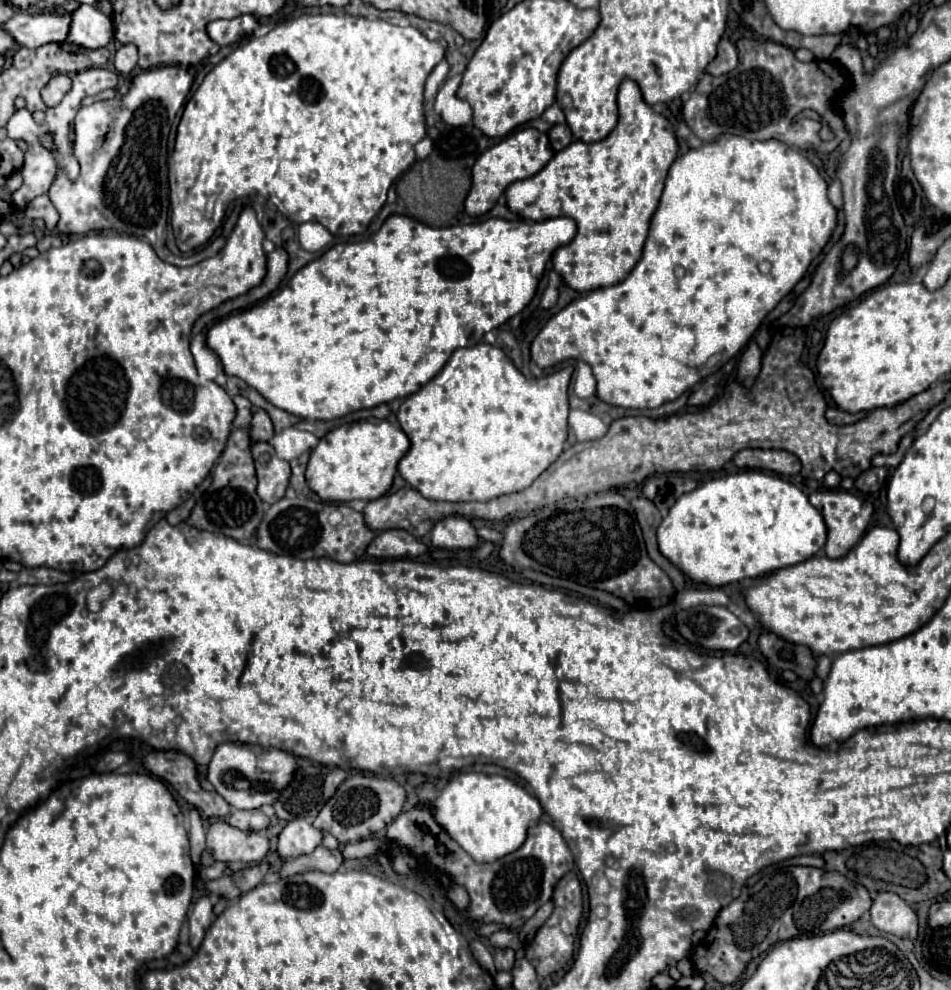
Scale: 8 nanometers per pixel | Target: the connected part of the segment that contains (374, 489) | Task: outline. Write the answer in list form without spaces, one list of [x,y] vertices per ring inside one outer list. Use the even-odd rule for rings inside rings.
[[[356,422],[352,426],[340,426],[330,430],[320,444],[312,450],[306,466],[306,482],[326,502],[350,502],[350,500],[374,500],[386,494],[392,486],[398,460],[410,448],[406,434],[386,422]]]

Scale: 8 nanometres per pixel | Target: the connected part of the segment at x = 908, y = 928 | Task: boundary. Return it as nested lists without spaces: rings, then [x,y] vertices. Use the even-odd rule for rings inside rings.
[[[880,892],[870,906],[870,924],[898,938],[914,940],[918,934],[918,918],[914,910],[894,892]]]

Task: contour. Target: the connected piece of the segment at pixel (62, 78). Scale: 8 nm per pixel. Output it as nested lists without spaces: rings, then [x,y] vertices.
[[[56,74],[44,88],[42,88],[42,100],[46,106],[56,106],[64,98],[64,94],[70,90],[72,80],[66,74]]]

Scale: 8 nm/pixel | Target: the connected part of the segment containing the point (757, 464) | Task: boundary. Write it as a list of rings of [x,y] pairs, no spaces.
[[[740,450],[732,462],[738,468],[762,468],[780,476],[794,476],[800,472],[800,460],[786,450]]]

